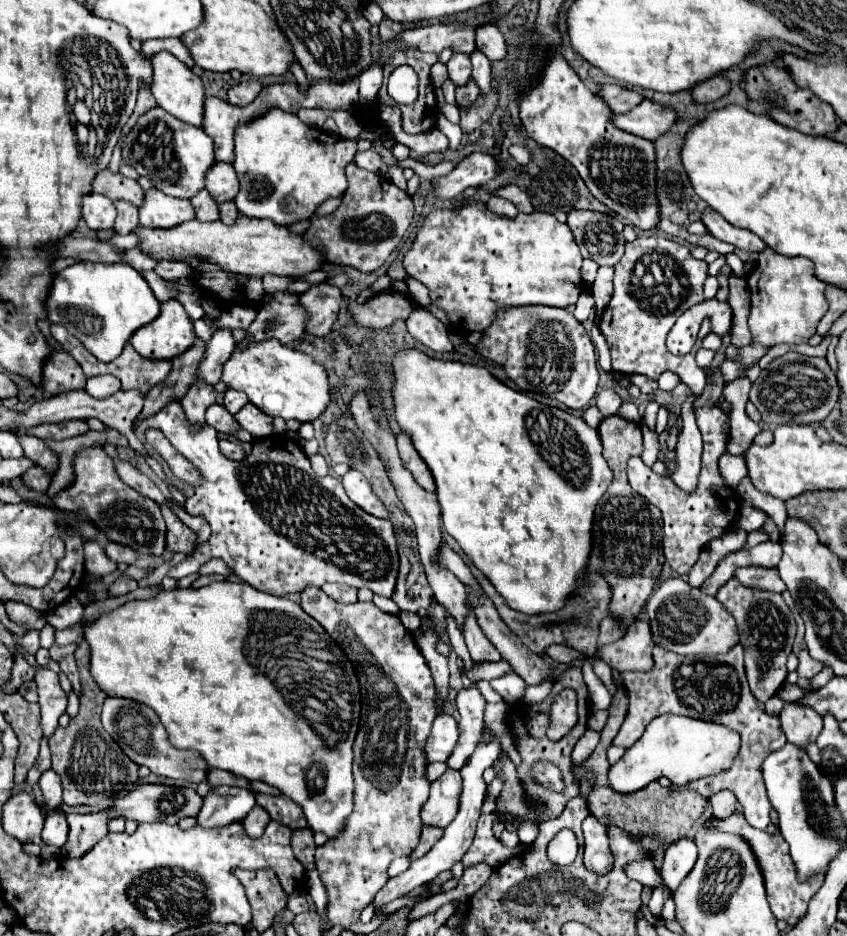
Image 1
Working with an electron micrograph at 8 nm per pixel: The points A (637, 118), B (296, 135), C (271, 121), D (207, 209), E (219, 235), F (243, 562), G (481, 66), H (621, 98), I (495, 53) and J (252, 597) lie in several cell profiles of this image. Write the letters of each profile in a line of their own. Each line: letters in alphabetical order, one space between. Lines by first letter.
A
B C
D
E
F
G
H
I
J

